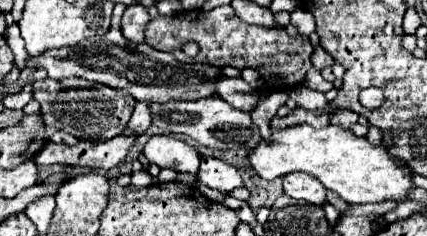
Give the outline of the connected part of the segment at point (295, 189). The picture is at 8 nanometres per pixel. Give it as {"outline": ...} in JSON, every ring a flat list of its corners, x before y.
{"outline":[[292,173,284,177,284,193,292,199,322,207,326,203,326,187,308,173]]}

